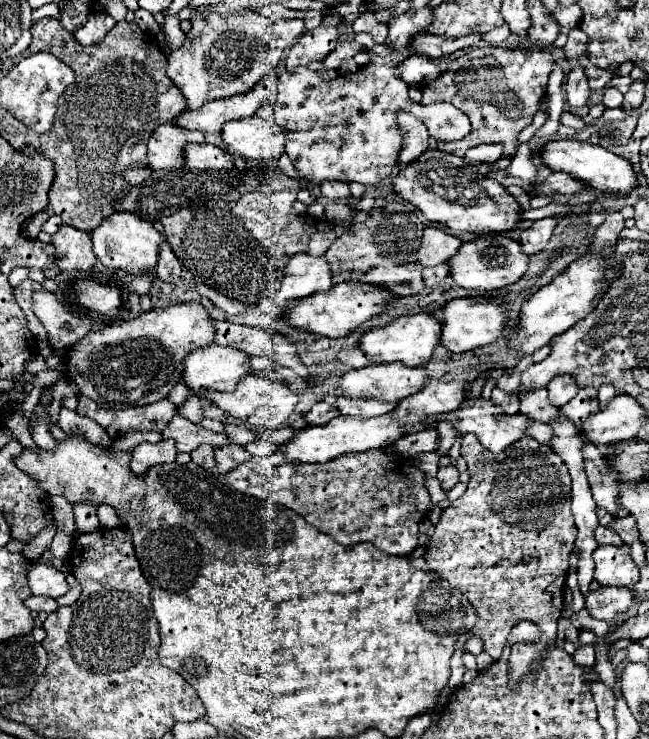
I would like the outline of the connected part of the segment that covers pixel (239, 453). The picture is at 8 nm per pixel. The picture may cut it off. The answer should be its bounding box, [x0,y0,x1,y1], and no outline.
[214,442,252,474]

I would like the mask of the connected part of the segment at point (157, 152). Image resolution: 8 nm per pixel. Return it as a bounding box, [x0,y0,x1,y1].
[148,124,204,170]

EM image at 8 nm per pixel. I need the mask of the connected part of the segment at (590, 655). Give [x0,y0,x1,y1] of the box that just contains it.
[572,646,594,668]

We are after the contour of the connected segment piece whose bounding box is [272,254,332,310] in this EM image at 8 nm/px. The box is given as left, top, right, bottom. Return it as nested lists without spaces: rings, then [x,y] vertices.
[[[296,254],[290,258],[282,286],[272,300],[276,302],[278,308],[286,310],[288,302],[292,302],[292,300],[300,300],[314,292],[332,288],[330,276],[332,276],[332,272],[330,272],[330,266],[324,256],[312,258],[306,254]]]

